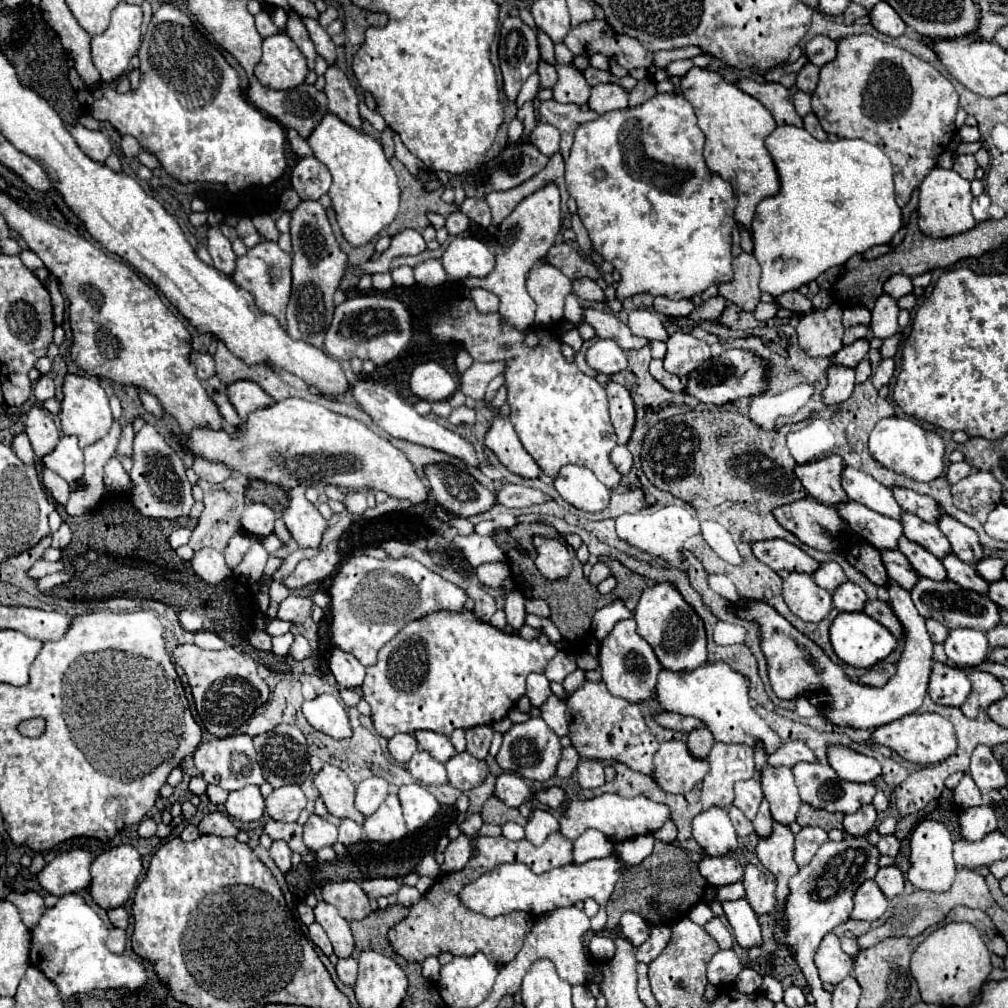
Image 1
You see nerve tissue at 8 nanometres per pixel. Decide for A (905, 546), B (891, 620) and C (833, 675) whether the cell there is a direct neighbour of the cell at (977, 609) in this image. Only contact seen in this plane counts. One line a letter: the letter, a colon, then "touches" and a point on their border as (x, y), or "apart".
A: touches (932, 578)
B: apart
C: touches (916, 607)

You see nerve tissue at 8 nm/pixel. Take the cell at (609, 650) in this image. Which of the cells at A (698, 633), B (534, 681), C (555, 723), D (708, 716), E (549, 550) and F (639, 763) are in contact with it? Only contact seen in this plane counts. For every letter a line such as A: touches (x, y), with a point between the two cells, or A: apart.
A: touches (646, 642)
B: apart
C: apart
D: touches (656, 679)
E: apart
F: touches (618, 695)

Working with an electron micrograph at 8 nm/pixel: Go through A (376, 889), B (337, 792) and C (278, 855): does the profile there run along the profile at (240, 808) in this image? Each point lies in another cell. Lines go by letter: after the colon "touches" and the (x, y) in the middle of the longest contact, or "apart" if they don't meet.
A: apart
B: apart
C: apart

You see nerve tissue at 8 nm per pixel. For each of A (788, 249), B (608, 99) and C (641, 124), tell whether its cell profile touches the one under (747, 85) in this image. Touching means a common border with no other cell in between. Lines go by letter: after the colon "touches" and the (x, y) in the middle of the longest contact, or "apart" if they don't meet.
A: touches (791, 124)
B: apart
C: apart

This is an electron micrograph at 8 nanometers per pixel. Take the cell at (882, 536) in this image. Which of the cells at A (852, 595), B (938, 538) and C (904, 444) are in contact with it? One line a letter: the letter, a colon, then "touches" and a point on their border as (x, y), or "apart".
A: apart
B: touches (902, 527)
C: apart

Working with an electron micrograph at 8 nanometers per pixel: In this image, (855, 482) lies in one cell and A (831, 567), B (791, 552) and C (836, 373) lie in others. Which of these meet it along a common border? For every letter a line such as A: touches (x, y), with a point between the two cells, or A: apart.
A: apart
B: apart
C: apart

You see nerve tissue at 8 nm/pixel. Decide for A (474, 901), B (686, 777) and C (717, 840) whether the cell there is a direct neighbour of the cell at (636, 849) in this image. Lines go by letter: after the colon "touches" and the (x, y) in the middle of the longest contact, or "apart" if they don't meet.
A: touches (619, 857)
B: apart
C: apart

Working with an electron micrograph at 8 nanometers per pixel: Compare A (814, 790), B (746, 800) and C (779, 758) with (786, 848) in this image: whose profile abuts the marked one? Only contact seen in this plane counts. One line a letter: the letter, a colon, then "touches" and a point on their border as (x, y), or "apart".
A: apart
B: apart
C: apart

